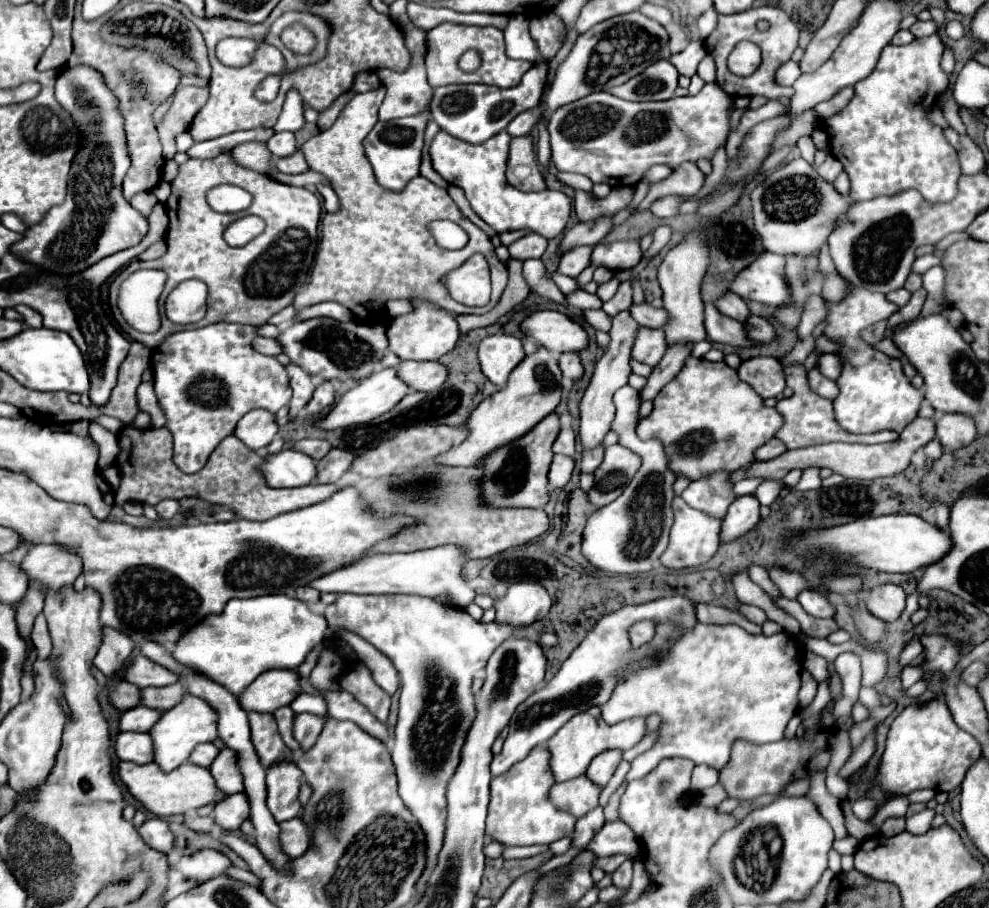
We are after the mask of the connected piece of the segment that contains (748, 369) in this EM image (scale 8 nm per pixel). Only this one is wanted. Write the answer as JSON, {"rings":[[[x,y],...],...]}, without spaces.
{"rings":[[[770,356],[750,358],[738,368],[738,376],[740,380],[748,382],[762,398],[778,396],[786,388],[784,368],[778,358]]]}

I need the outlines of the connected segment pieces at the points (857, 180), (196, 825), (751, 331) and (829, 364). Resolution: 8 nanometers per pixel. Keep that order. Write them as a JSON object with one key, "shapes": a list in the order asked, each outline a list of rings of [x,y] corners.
{"shapes":[[[[938,34],[918,38],[906,46],[888,44],[880,54],[874,72],[854,86],[854,98],[848,102],[848,106],[836,112],[836,116],[830,116],[828,120],[822,122],[824,130],[828,126],[828,142],[832,156],[844,164],[844,170],[850,178],[852,200],[890,196],[910,188],[918,190],[922,198],[928,200],[930,204],[948,202],[956,196],[958,178],[962,176],[958,152],[948,144],[942,128],[928,120],[928,110],[934,106],[938,96],[948,88],[950,74],[946,74],[940,66],[942,52],[944,44]]],[[[186,818],[186,824],[192,828],[192,830],[196,830],[196,832],[210,832],[212,828],[214,828],[214,818],[194,818],[194,820],[190,820],[190,818]]],[[[748,316],[748,320],[744,322],[744,330],[746,336],[750,336],[756,342],[770,342],[774,338],[772,324],[762,316]]],[[[822,354],[816,362],[818,370],[830,378],[830,380],[836,380],[840,376],[840,358],[836,354]]]]}

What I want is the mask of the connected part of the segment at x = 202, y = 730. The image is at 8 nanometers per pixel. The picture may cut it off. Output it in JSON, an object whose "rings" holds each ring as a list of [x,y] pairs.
{"rings":[[[186,694],[184,700],[178,706],[164,712],[160,722],[150,730],[150,736],[154,740],[154,752],[156,752],[154,762],[164,772],[170,772],[170,770],[178,768],[182,762],[188,760],[188,756],[192,754],[196,744],[214,742],[218,738],[216,712],[212,712],[212,708],[208,708],[208,704],[204,704],[204,700],[200,700],[198,696]]]}

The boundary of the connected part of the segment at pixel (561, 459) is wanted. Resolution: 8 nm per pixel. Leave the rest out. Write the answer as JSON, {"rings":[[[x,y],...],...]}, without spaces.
{"rings":[[[556,454],[552,464],[550,464],[550,472],[548,472],[548,482],[552,486],[554,492],[560,492],[568,480],[571,479],[572,472],[575,466],[575,460],[562,454]]]}

